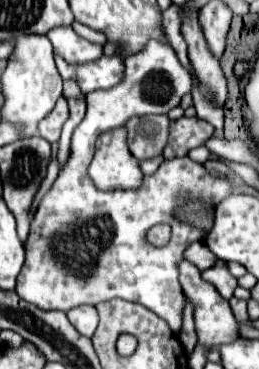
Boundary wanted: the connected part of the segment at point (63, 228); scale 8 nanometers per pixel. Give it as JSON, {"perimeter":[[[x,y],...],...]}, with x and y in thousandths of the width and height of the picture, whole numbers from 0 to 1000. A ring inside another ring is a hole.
{"perimeter":[[[583,106],[537,144],[483,154],[483,214],[459,230],[336,257],[336,312],[282,355],[274,425],[120,593],[120,626],[97,653],[104,702],[66,751],[66,799],[89,816],[166,843],[266,843],[297,827],[375,827],[467,805],[544,821],[629,859],[660,897],[683,902],[699,892],[722,816],[683,762],[676,713],[707,702],[730,659],[784,653],[799,637],[683,599],[668,572],[691,534],[722,523],[838,556],[884,528],[884,501],[799,474],[730,425],[683,425],[629,436],[598,474],[552,485],[529,518],[405,523],[367,512],[336,480],[336,453],[367,377],[390,360],[475,339],[514,312],[653,306],[730,247],[737,203],[691,171],[668,127],[637,111]],[[614,604],[660,610],[660,648],[637,669],[598,669],[568,653],[575,621]]]}

